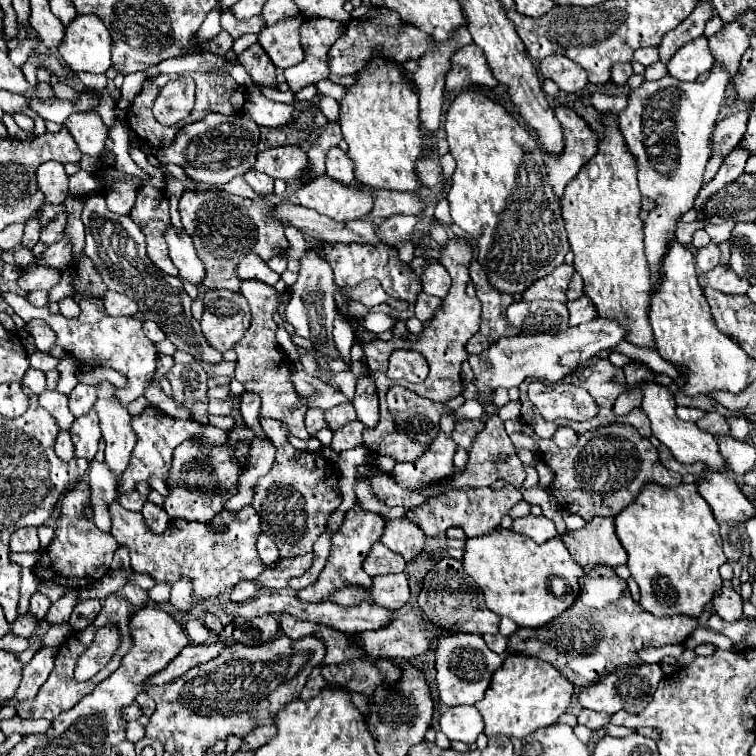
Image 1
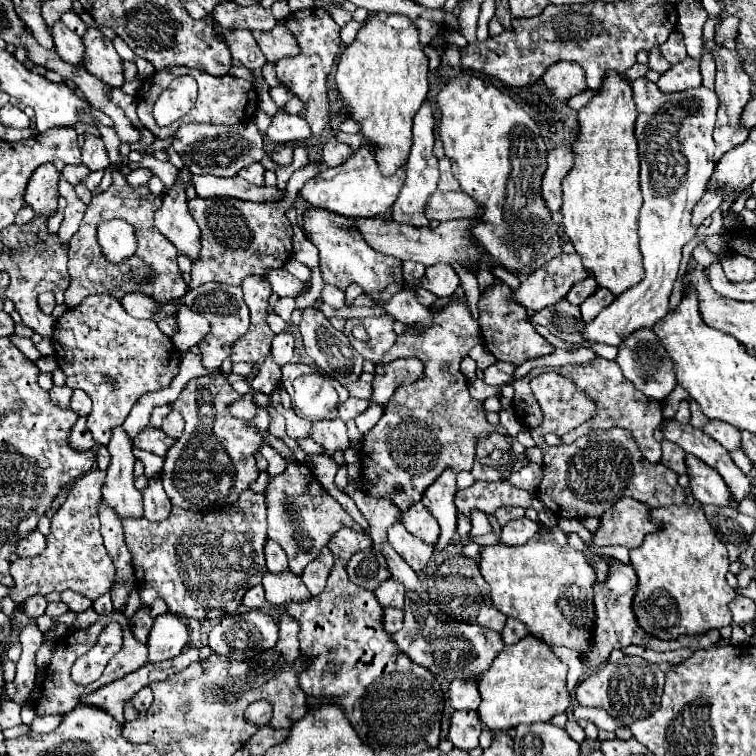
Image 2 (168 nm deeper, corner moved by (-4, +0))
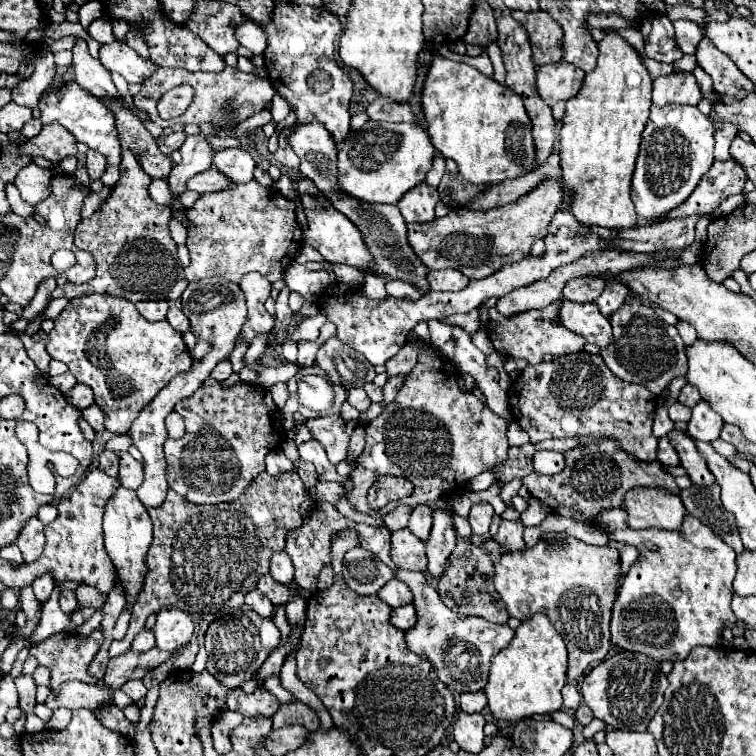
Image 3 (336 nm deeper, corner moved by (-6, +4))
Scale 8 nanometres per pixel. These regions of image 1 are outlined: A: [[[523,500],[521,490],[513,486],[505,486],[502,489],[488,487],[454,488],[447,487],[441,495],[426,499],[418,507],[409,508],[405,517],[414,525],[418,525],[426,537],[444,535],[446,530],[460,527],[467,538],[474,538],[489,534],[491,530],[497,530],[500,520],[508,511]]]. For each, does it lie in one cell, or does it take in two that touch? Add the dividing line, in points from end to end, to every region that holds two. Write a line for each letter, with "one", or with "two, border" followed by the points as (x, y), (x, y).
A: one

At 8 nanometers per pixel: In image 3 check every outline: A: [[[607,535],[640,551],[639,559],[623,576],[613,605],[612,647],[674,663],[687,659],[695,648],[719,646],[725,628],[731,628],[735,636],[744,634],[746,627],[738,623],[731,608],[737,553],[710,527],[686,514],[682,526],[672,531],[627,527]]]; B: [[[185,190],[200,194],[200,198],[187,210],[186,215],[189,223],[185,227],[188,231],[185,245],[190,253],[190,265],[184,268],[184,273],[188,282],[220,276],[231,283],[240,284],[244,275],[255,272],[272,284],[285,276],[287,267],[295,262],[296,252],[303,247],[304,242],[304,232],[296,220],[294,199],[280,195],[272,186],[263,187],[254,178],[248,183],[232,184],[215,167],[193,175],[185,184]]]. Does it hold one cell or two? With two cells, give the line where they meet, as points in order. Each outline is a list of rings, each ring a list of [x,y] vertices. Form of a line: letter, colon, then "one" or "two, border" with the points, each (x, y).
A: one
B: two, border (233, 185), (216, 190), (200, 194)

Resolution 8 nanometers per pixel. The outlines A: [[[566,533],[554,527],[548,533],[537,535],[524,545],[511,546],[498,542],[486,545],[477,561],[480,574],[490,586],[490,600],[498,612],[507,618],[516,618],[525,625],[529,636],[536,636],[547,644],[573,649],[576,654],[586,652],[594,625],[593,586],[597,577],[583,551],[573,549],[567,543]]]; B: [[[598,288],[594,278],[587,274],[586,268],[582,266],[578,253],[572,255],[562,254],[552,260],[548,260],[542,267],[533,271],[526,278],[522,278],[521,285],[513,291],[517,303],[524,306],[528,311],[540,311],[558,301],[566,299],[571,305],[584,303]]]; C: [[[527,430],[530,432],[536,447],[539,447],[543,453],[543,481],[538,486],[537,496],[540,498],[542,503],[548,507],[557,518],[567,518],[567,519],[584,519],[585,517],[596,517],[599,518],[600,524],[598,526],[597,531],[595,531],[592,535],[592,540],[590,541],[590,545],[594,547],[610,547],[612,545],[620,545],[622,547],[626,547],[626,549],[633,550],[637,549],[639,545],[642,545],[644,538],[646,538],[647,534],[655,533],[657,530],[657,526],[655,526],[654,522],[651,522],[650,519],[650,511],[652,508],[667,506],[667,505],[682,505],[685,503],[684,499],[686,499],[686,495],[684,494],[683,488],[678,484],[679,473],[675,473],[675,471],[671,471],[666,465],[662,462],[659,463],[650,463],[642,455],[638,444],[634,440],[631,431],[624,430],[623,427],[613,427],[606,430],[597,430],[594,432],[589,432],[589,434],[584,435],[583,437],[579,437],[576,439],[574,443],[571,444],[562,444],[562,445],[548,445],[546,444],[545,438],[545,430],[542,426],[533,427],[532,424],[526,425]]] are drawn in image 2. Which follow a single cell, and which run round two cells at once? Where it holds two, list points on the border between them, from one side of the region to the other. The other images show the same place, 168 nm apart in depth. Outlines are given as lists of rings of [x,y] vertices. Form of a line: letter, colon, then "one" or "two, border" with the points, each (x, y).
A: one
B: two, border (589, 276), (578, 280), (565, 297)
C: two, border (650, 510), (635, 498), (621, 497), (599, 518)

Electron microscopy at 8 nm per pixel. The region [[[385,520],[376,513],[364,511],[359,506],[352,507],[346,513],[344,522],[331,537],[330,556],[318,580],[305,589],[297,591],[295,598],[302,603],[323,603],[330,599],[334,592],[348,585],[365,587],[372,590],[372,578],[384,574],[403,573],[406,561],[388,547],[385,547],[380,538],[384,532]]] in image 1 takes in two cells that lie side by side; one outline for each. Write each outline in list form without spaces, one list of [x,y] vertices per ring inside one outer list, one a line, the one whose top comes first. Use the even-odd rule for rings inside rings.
[[[359,506],[352,507],[346,513],[344,522],[331,537],[330,556],[324,569],[322,569],[318,580],[308,585],[305,589],[297,591],[295,598],[302,603],[323,603],[330,599],[334,592],[347,587],[348,585],[365,587],[372,590],[373,581],[365,573],[362,565],[368,556],[370,549],[374,546],[384,532],[385,520],[376,513],[364,511]]]
[[[378,540],[364,559],[362,568],[369,577],[374,578],[378,575],[403,573],[406,565],[402,555],[390,551]]]

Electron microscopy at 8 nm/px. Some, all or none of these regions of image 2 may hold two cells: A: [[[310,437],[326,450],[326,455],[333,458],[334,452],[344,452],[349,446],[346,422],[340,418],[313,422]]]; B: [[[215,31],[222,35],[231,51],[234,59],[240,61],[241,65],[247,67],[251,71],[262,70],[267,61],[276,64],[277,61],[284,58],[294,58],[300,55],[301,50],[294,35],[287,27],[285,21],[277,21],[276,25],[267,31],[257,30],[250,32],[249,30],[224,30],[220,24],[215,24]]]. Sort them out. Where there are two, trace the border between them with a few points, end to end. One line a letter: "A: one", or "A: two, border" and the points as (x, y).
A: one
B: two, border (253, 32), (252, 34), (267, 60)

